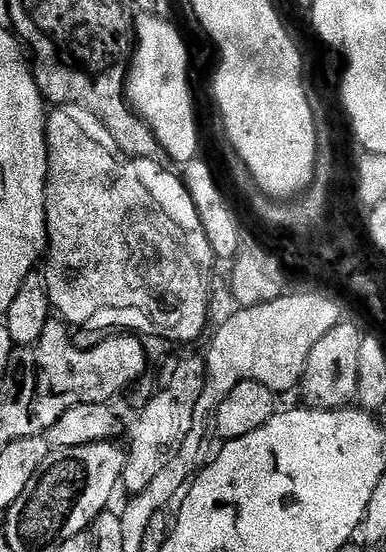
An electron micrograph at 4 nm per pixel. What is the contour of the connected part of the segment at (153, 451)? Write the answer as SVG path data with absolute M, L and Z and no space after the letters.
M175 376L171 381L171 391L160 390L143 409L137 423L131 429L131 449L129 460L121 478L122 484L127 484L128 494L143 493L145 487L152 483L158 472L170 462L165 449L173 449L175 445L183 445L192 429L192 415L196 410L199 390L203 388L202 378L189 377L187 382L179 383Z

